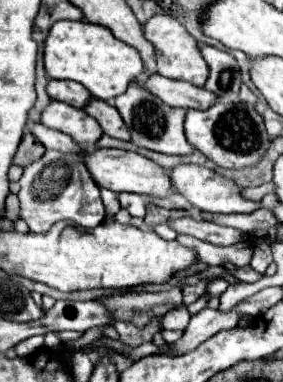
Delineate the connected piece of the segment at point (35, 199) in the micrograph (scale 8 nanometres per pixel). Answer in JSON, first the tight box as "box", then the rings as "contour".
{"box":[20,151,104,233],"contour":[[[46,151],[38,161],[28,165],[20,177],[20,215],[30,219],[30,230],[46,233],[60,220],[70,221],[78,227],[96,227],[104,221],[104,207],[100,189],[92,181],[82,157],[58,151]]]}

